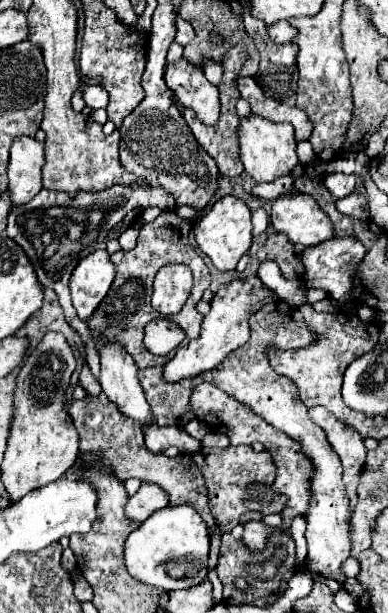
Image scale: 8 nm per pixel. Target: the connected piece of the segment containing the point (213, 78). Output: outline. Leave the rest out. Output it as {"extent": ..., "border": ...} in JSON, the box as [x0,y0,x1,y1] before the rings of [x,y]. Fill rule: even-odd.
{"extent":[204,57,222,87],"border":[[[204,57],[204,74],[208,81],[218,87],[222,80],[222,66],[220,63],[214,61],[214,59],[206,59]]]}

